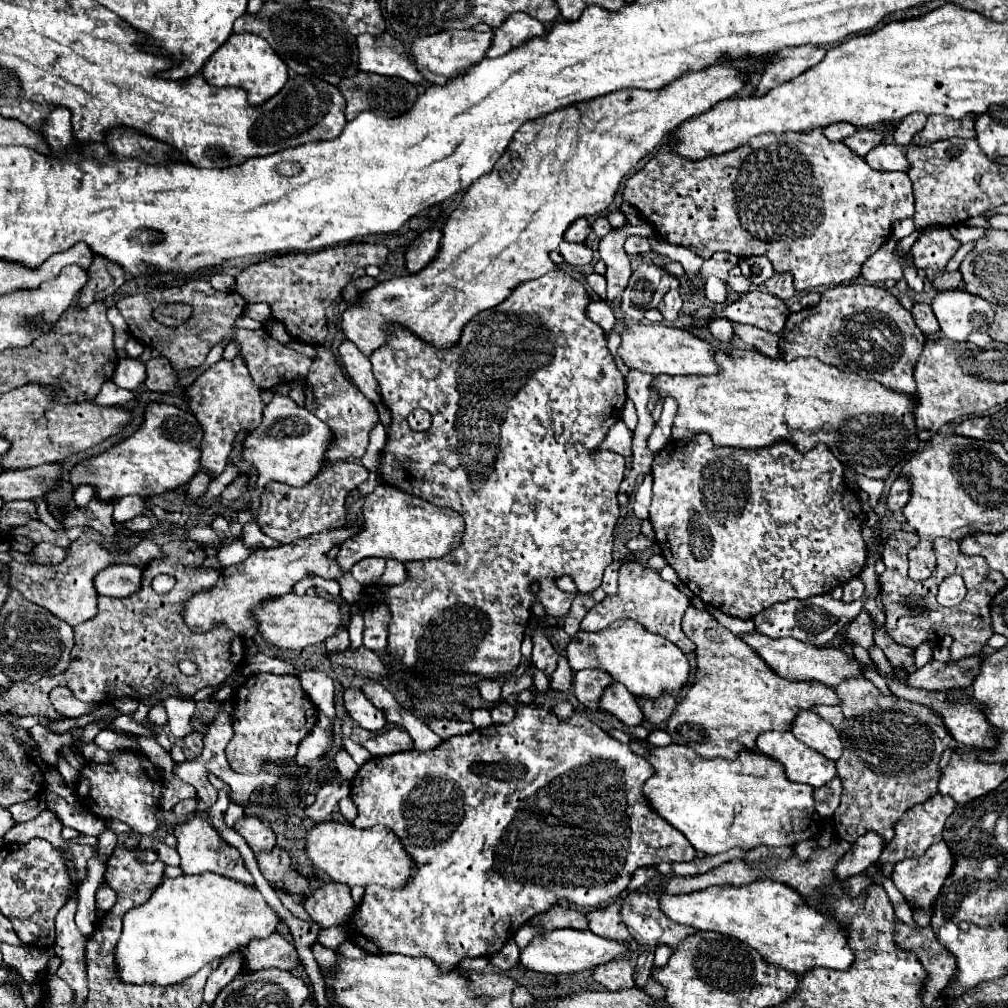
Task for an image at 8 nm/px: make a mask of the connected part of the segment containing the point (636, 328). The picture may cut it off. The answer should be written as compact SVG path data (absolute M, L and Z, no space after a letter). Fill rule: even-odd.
M658 323L632 325L622 335L622 345L618 349L620 357L630 369L638 369L650 375L714 375L718 373L714 351L716 349L712 343L694 335L692 331Z

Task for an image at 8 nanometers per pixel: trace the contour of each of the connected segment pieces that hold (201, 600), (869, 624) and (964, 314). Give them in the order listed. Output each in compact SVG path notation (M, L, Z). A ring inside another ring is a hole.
M340 527L340 529L308 535L304 539L298 539L296 543L280 545L276 549L254 551L244 563L240 563L240 567L226 567L224 575L220 575L218 583L212 589L196 593L186 603L186 611L184 611L186 625L194 633L204 633L218 623L226 623L240 637L252 639L256 635L256 619L252 617L252 609L266 599L288 595L292 587L298 581L306 579L308 575L318 575L340 583L342 599L346 599L348 603L356 603L362 597L364 587L350 573L342 571L334 559L328 557L328 551L332 547L342 545L346 539L354 537L356 533L360 533L360 527Z
M860 611L860 615L858 615L858 617L852 621L852 625L848 627L846 641L848 641L848 643L858 643L858 645L870 649L870 647L874 645L872 631L874 631L874 619L872 619L866 611Z
M944 291L932 301L932 311L946 337L964 341L972 331L988 331L992 307L986 299L968 291Z

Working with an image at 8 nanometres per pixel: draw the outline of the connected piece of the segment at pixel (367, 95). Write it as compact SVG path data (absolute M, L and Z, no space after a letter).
M358 73L352 79L344 79L340 83L340 93L346 99L346 121L352 121L358 113L362 111L372 111L378 117L388 117L392 113L404 113L412 107L412 103L418 97L418 91L412 83L396 77L382 77L382 75L372 75L372 73Z

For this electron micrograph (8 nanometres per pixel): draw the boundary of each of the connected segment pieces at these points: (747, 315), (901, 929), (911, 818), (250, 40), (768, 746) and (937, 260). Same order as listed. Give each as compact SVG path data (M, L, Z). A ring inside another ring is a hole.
M762 291L746 293L738 301L728 303L724 313L734 323L748 323L774 335L778 335L784 329L784 323L790 315L782 299Z
M896 923L894 943L904 951L914 953L928 971L926 991L922 995L924 1005L930 1007L956 971L956 957L944 945L940 945L930 925L914 929L906 923Z
M936 793L932 799L928 799L926 803L918 803L916 807L908 809L902 819L896 823L894 827L894 839L886 845L886 849L880 855L880 863L892 861L898 863L902 859L908 857L920 857L926 853L926 849L938 841L942 841L942 831L944 831L944 821L952 815L956 803L948 797L948 795L940 795Z
M240 33L230 35L230 39L206 61L202 75L208 85L214 87L242 87L248 91L248 101L252 105L260 105L274 97L286 83L288 73L286 65L278 59L274 49L258 35L252 33Z
M780 731L762 733L758 737L758 751L762 751L766 757L774 761L780 761L786 767L786 775L792 781L806 783L814 789L826 785L836 777L834 761L810 749L792 733Z
M928 227L912 245L914 265L924 269L928 275L944 271L946 263L954 257L958 247L960 241L950 235L948 227Z

